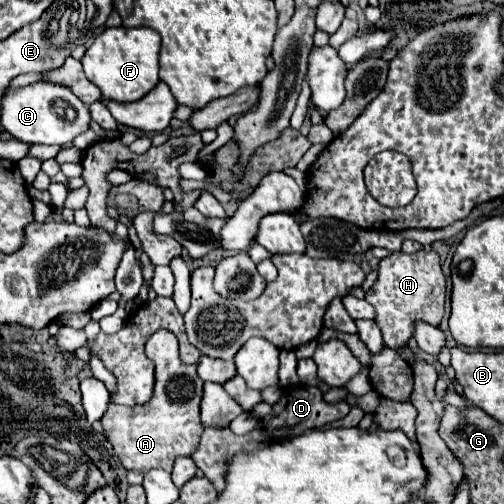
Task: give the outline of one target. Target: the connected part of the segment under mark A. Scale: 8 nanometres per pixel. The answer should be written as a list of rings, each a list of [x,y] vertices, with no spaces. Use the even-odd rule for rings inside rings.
[[[158,330],[146,342],[146,356],[156,364],[156,386],[154,396],[148,404],[120,406],[110,404],[102,418],[102,426],[110,438],[114,454],[120,458],[126,470],[148,472],[152,468],[162,468],[172,472],[172,464],[178,456],[192,456],[198,448],[204,426],[200,422],[200,400],[202,386],[196,372],[196,364],[184,364],[178,354],[178,340],[172,332]]]

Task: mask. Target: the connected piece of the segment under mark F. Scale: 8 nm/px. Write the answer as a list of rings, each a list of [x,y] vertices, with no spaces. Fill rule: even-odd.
[[[106,28],[82,58],[86,76],[100,88],[102,96],[116,102],[134,102],[148,94],[158,82],[160,34],[150,28]]]

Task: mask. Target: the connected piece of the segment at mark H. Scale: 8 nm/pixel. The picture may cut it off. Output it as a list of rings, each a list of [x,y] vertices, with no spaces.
[[[418,250],[414,254],[392,252],[392,256],[380,260],[378,280],[372,290],[366,292],[366,300],[376,308],[376,324],[382,330],[384,344],[398,350],[406,348],[418,320],[428,322],[430,326],[439,326],[444,314],[444,294],[446,280],[439,255]]]

